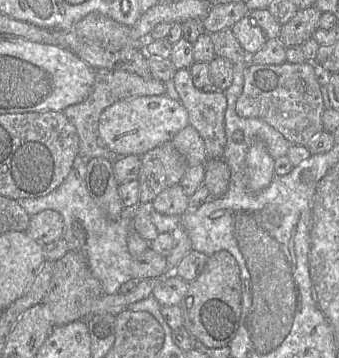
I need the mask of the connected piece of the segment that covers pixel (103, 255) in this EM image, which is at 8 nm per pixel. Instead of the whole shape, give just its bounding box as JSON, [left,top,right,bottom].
[18,154,136,295]

